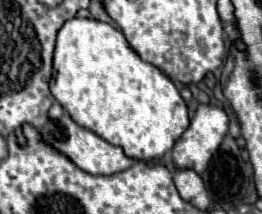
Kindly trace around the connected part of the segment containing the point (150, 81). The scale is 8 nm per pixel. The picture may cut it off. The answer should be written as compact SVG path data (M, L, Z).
M75 17L57 33L53 55L53 97L81 127L97 133L137 161L161 159L189 127L187 105L173 81L155 65L143 61L115 27Z

